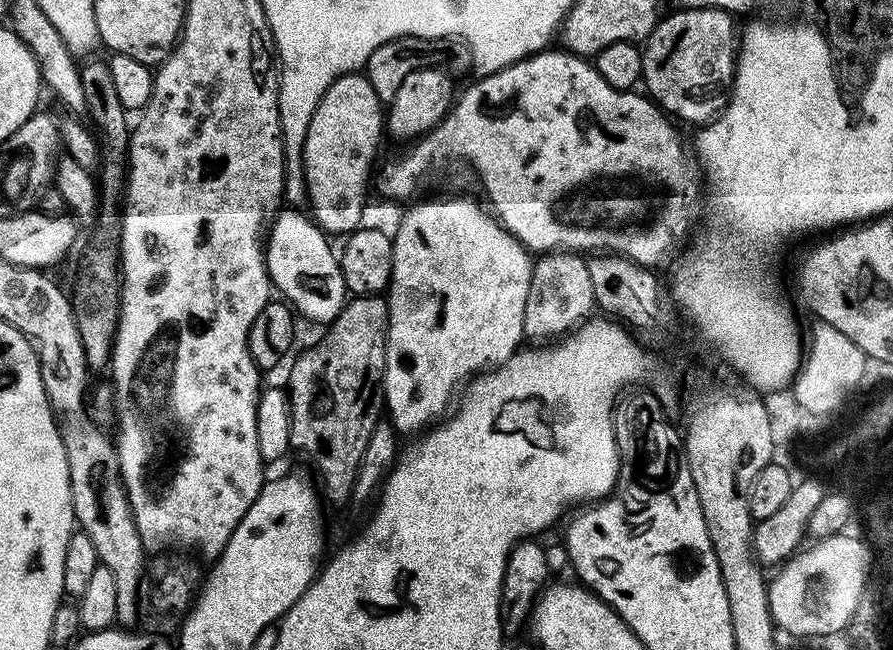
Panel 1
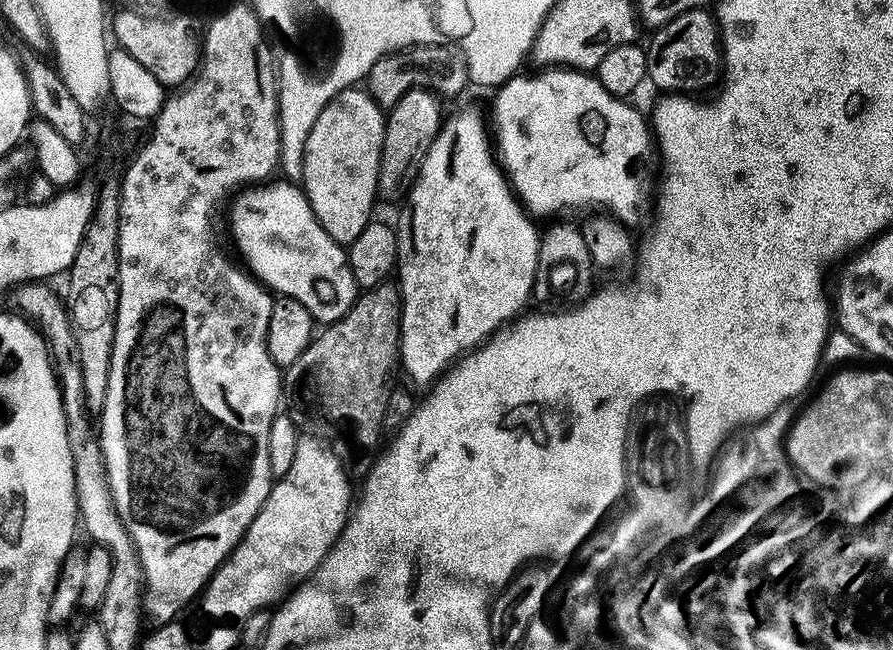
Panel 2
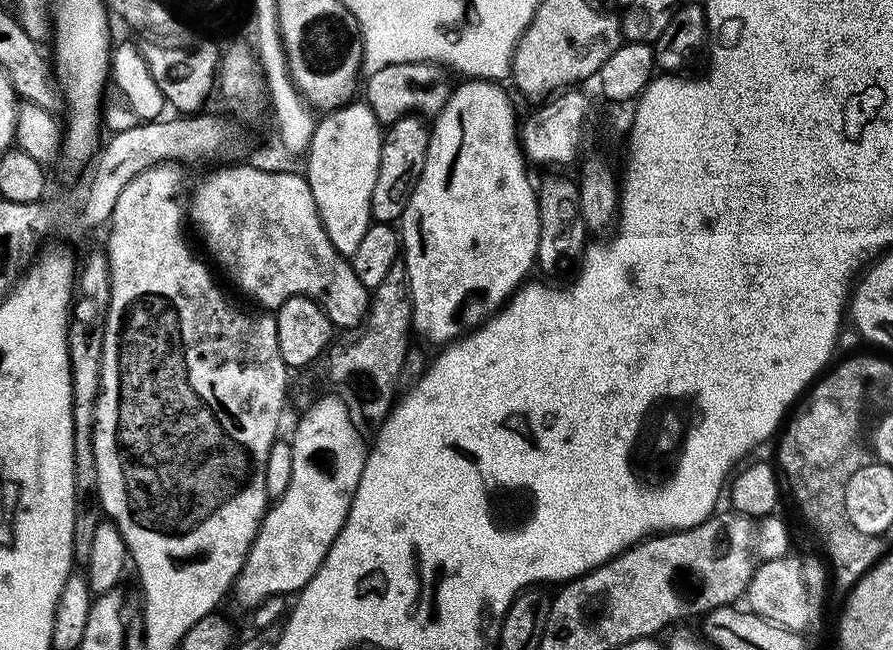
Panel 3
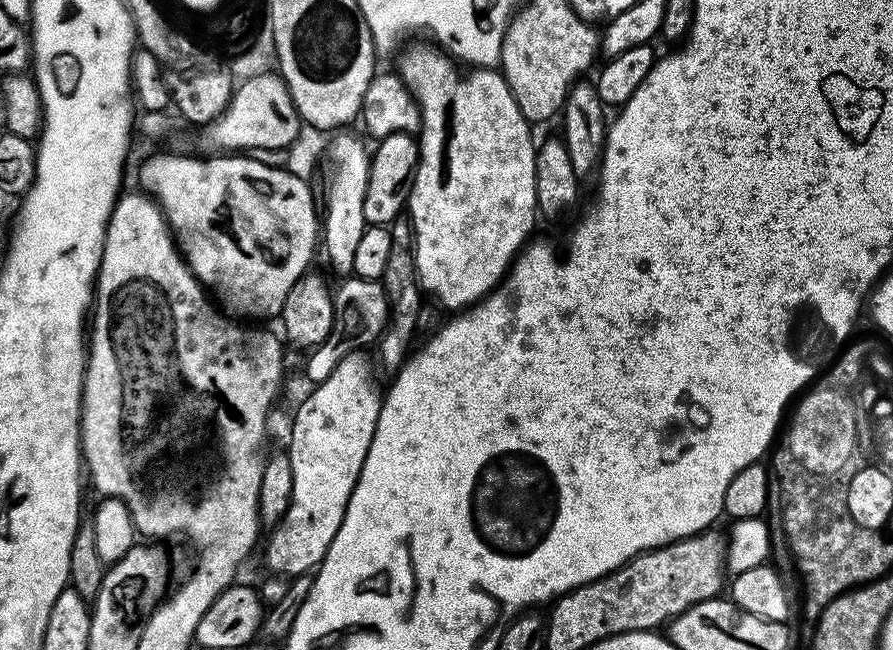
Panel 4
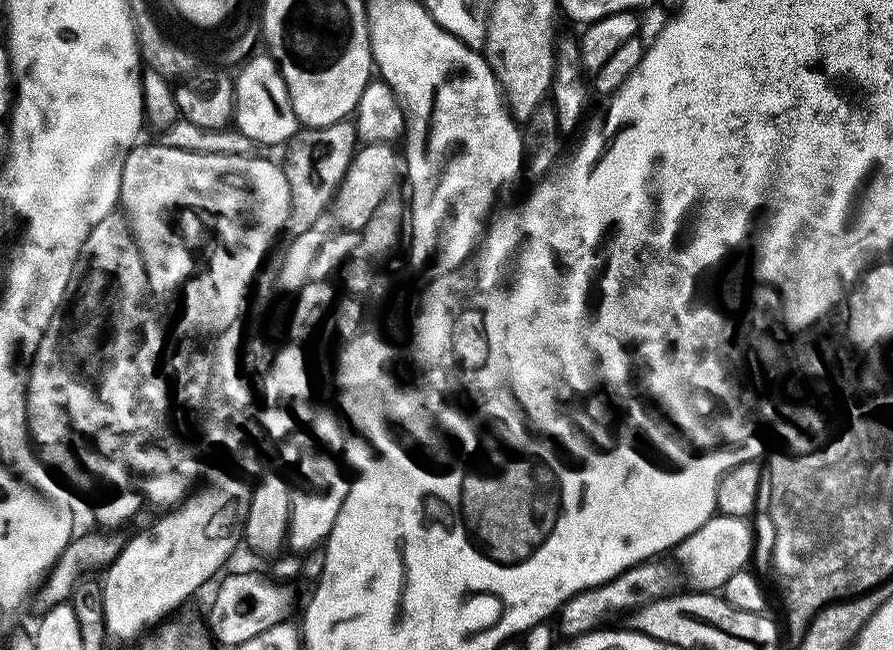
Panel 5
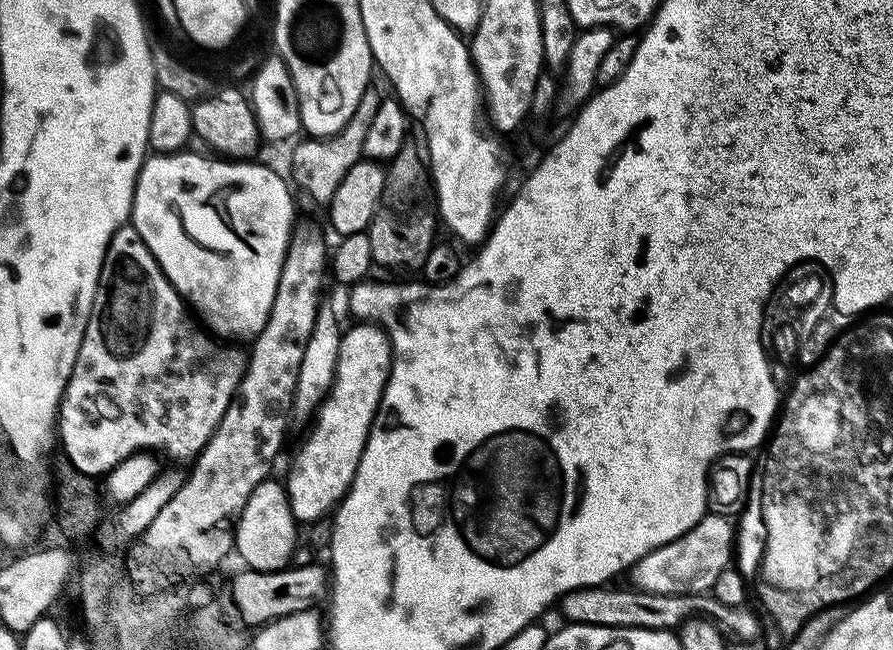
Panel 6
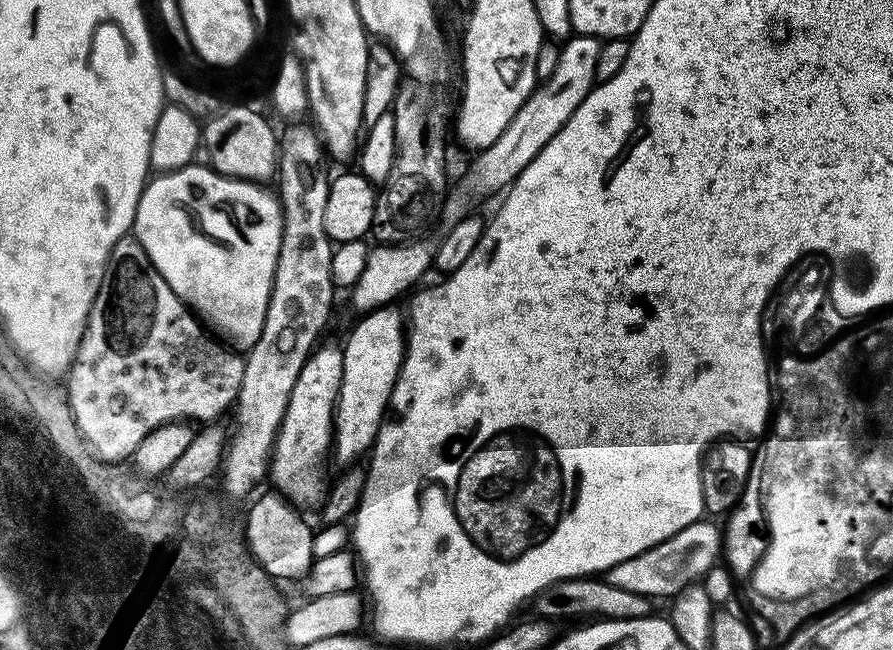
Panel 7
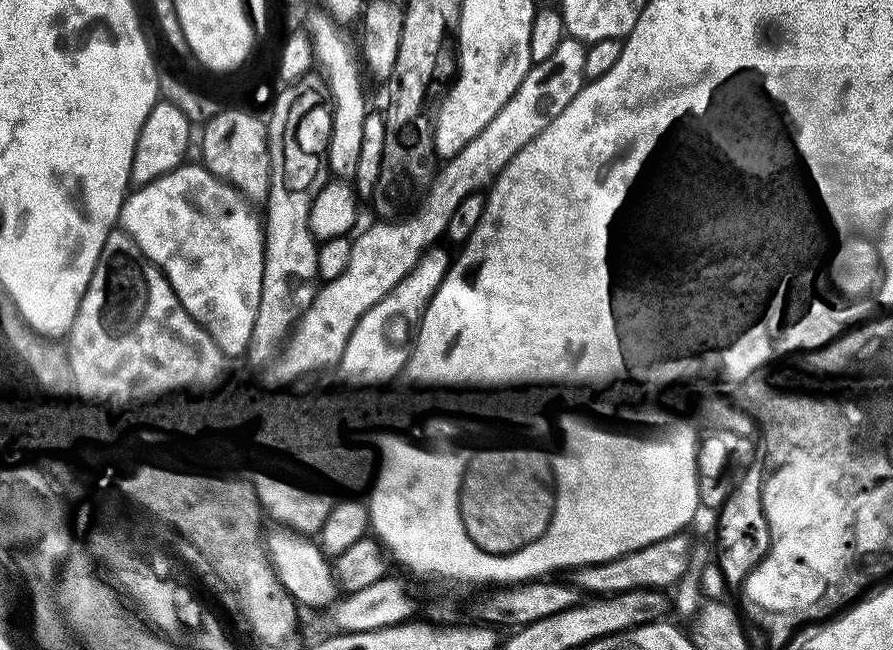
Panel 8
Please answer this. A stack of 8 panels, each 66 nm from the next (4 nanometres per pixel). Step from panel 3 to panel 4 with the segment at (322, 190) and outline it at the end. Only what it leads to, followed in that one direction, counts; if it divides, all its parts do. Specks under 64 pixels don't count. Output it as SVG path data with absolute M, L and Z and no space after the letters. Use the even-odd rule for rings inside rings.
M340 130L331 135L329 145L326 149L326 160L330 162L331 170L328 176L328 188L326 190L326 216L322 218L322 246L326 248L326 254L333 270L340 275L340 278L347 277L353 273L353 262L358 244L366 233L368 223L363 214L363 204L369 182L369 166L371 155L366 150L363 142L354 134Z

